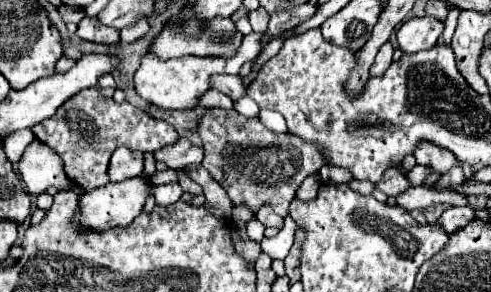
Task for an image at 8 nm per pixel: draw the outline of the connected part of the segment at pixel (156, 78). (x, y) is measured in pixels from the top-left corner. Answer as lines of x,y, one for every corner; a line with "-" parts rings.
250,33
244,37
244,43
240,45
238,53
230,59
222,59
222,57
178,57
178,59
168,59
168,61
160,61
154,55
146,55
134,75
134,83
136,83
136,91
142,99
164,107
164,109
196,109
200,97
210,89
210,77
212,75
220,75
220,73
230,73
230,75
238,75
242,65
246,61
254,61
256,55
262,51
260,45
262,33

